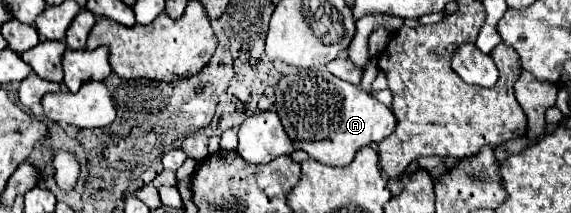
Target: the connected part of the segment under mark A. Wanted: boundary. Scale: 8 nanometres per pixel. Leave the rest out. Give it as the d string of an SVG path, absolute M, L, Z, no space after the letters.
M300 70L282 78L276 86L276 112L296 148L328 166L348 166L358 148L382 142L394 132L396 118L360 86L332 76L328 70Z

